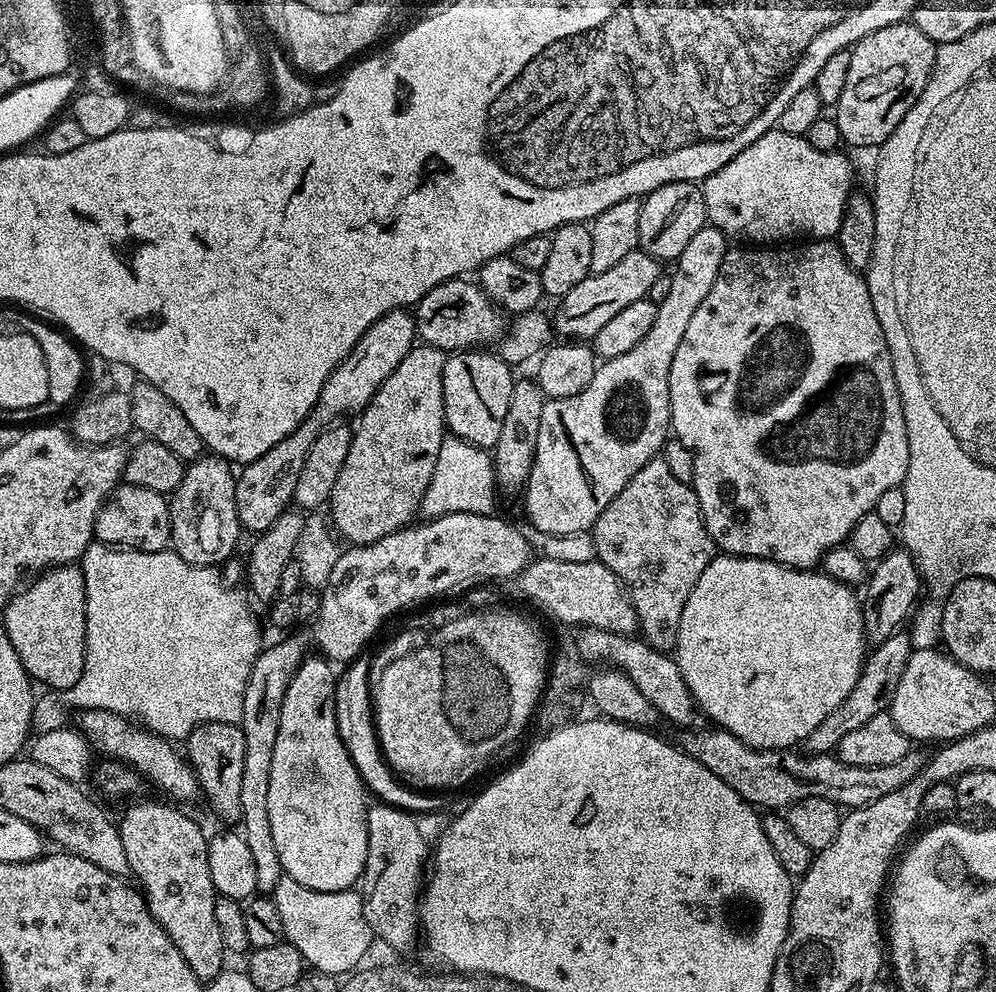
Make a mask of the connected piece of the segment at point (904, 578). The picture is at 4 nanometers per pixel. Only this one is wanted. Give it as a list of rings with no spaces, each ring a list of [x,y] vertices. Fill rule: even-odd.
[[[903,546],[893,547],[882,559],[871,565],[866,587],[862,592],[864,610],[864,638],[869,645],[886,642],[895,632],[905,627],[906,621],[913,615],[922,596],[922,581],[914,558]],[[917,599],[917,600],[916,600]],[[905,619],[905,620],[904,620]]]

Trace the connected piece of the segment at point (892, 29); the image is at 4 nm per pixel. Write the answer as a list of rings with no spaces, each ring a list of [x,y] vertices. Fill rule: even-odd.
[[[915,22],[882,26],[882,30],[874,30],[874,34],[866,34],[866,38],[852,45],[850,71],[846,73],[846,90],[842,90],[842,98],[838,98],[838,102],[834,105],[836,112],[834,119],[840,131],[841,141],[845,145],[853,144],[856,148],[876,150],[882,142],[886,142],[886,138],[890,138],[890,134],[894,134],[898,122],[906,118],[906,110],[910,110],[910,106],[918,102],[918,94],[926,90],[926,82],[932,73],[937,47],[933,40],[922,34],[922,30],[918,30]]]

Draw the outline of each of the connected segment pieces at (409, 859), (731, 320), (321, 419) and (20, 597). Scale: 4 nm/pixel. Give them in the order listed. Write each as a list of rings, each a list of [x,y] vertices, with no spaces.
[[[376,802],[368,809],[368,845],[366,846],[366,862],[362,877],[362,895],[366,922],[372,928],[372,935],[377,941],[389,944],[392,948],[404,952],[412,943],[417,943],[421,935],[420,897],[422,885],[426,880],[426,865],[430,860],[430,844],[424,841],[420,828],[416,825],[417,817],[413,813],[396,807],[394,804]]]
[[[813,239],[812,244],[800,244],[795,246],[744,246],[748,248],[729,247],[727,254],[722,258],[722,266],[718,270],[718,278],[714,278],[714,286],[710,286],[710,294],[702,298],[702,306],[694,310],[694,318],[690,318],[690,326],[686,334],[682,337],[682,343],[674,354],[674,362],[670,362],[670,374],[668,375],[668,385],[670,386],[670,414],[672,415],[671,431],[675,439],[682,442],[692,451],[694,458],[694,478],[691,485],[696,491],[696,497],[700,503],[700,512],[704,516],[704,525],[710,534],[710,538],[716,543],[717,549],[721,553],[729,556],[753,556],[759,560],[773,560],[779,564],[784,564],[788,568],[803,568],[812,570],[823,561],[824,555],[831,548],[841,547],[847,541],[849,534],[854,530],[854,526],[860,518],[875,509],[878,498],[886,490],[899,488],[906,478],[906,470],[910,462],[910,450],[906,442],[906,422],[902,418],[902,402],[898,394],[898,386],[894,382],[894,366],[890,362],[890,350],[886,346],[886,338],[882,335],[882,326],[878,323],[878,317],[874,315],[874,305],[870,303],[870,290],[868,281],[857,269],[852,268],[846,262],[839,244],[831,239]]]
[[[408,310],[388,312],[378,322],[358,338],[354,350],[346,354],[346,358],[326,378],[326,386],[322,386],[322,394],[312,408],[311,414],[300,423],[300,428],[294,430],[278,446],[266,450],[262,458],[243,465],[236,476],[236,509],[241,525],[248,528],[252,534],[259,534],[272,526],[285,509],[293,503],[298,486],[298,477],[302,474],[302,466],[306,466],[306,454],[310,454],[310,446],[318,439],[321,432],[333,422],[348,418],[353,414],[363,412],[364,408],[374,398],[378,386],[394,374],[398,362],[410,354],[417,343],[416,321],[413,313]]]
[[[57,566],[35,577],[32,585],[21,587],[16,595],[3,605],[2,626],[8,632],[10,642],[18,654],[24,669],[37,685],[45,684],[48,690],[72,688],[82,678],[84,665],[84,639],[86,638],[86,586],[84,575],[76,566]]]

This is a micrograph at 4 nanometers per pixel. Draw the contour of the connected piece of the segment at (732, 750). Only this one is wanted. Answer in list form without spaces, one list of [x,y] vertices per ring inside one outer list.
[[[715,726],[684,730],[679,735],[679,747],[698,762],[702,762],[702,766],[706,766],[714,774],[718,774],[718,778],[722,778],[722,782],[731,786],[746,803],[760,810],[787,810],[802,798],[826,798],[830,802],[839,804],[844,810],[861,808],[870,802],[878,802],[878,798],[886,798],[886,794],[894,794],[894,790],[900,789],[901,786],[906,786],[906,782],[915,778],[924,769],[926,763],[926,756],[916,750],[908,751],[905,756],[898,758],[898,762],[890,762],[886,766],[854,766],[847,764],[836,754],[810,756],[796,750],[778,748],[762,750],[761,748],[751,748],[746,742],[734,738],[734,734],[730,734],[726,729]]]

